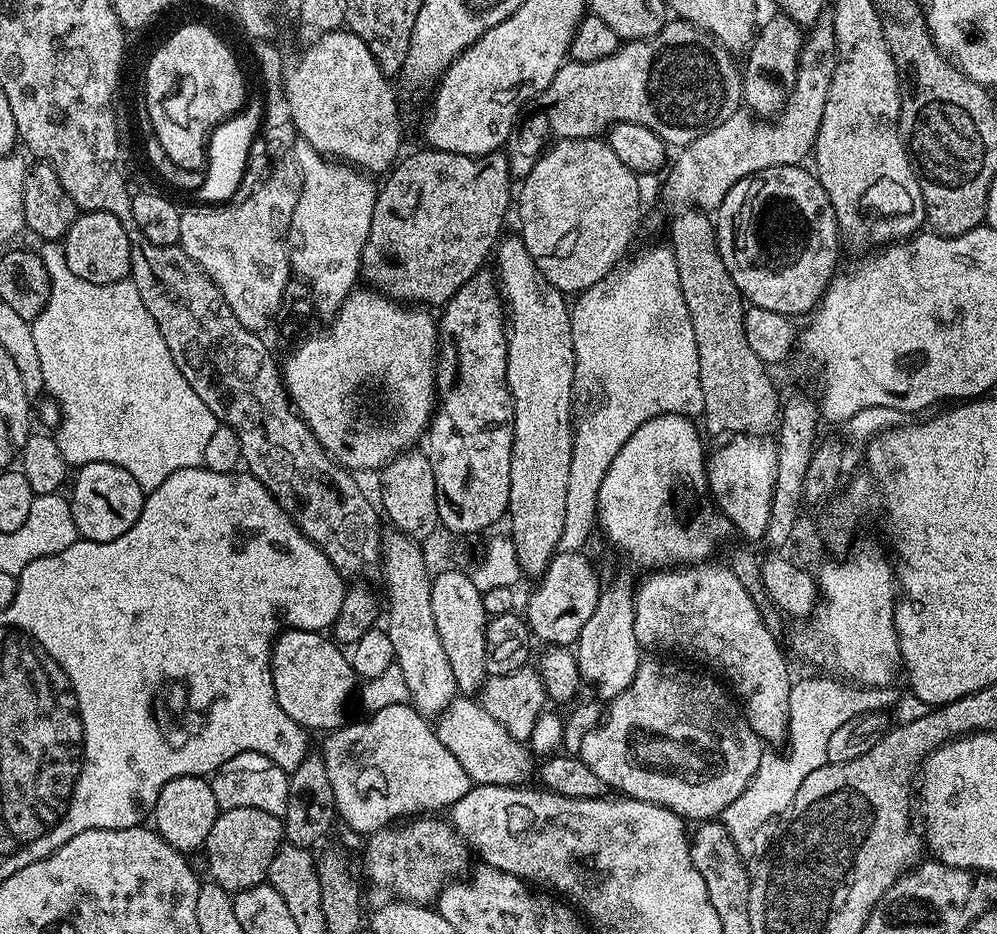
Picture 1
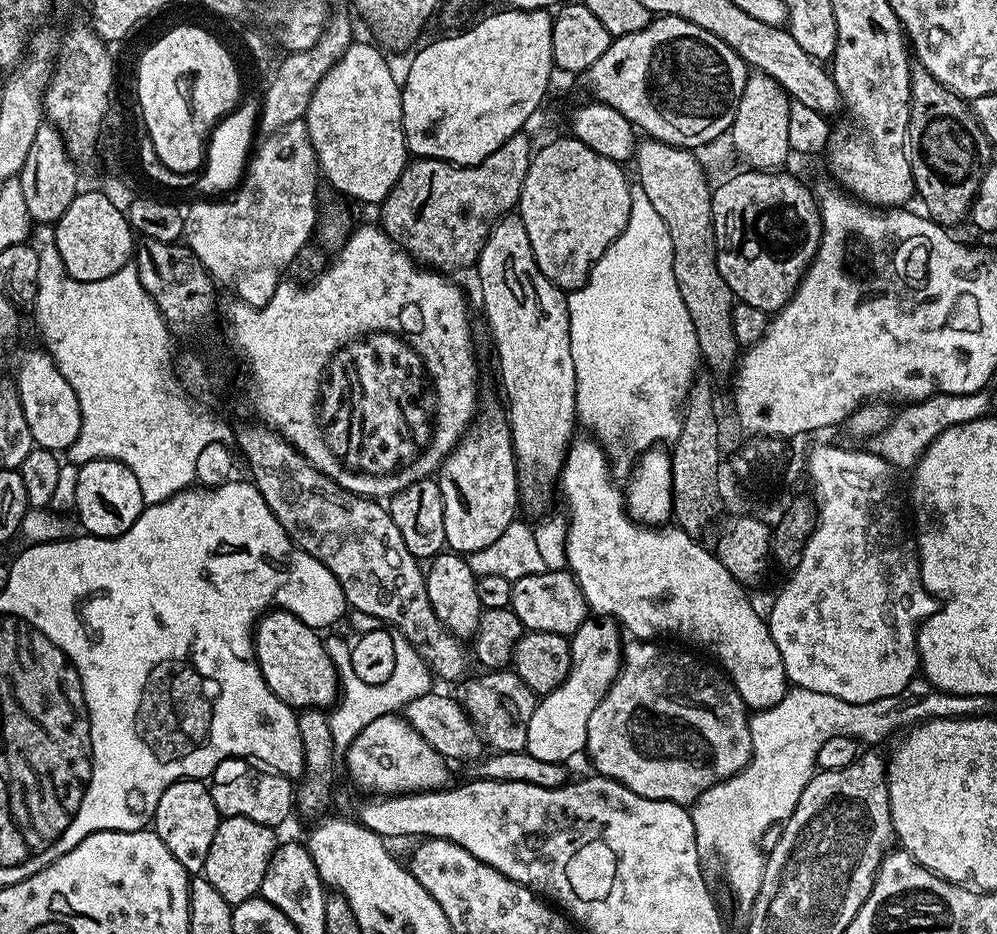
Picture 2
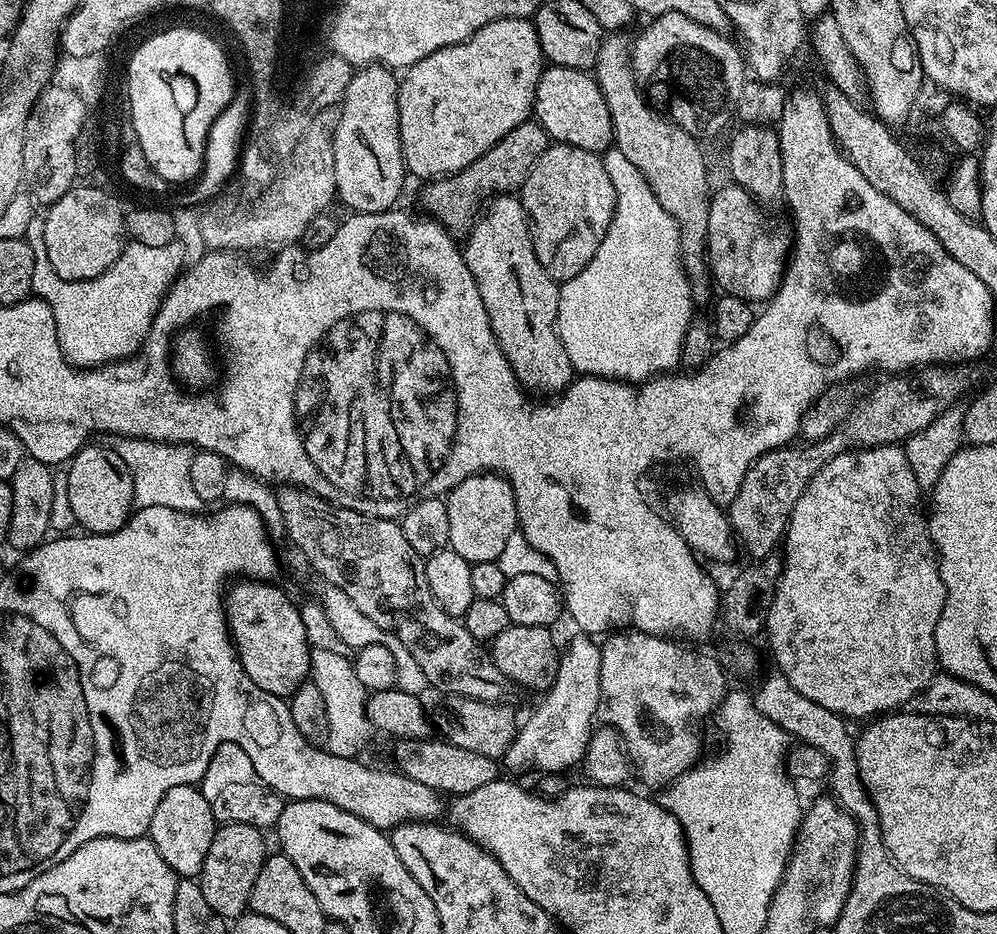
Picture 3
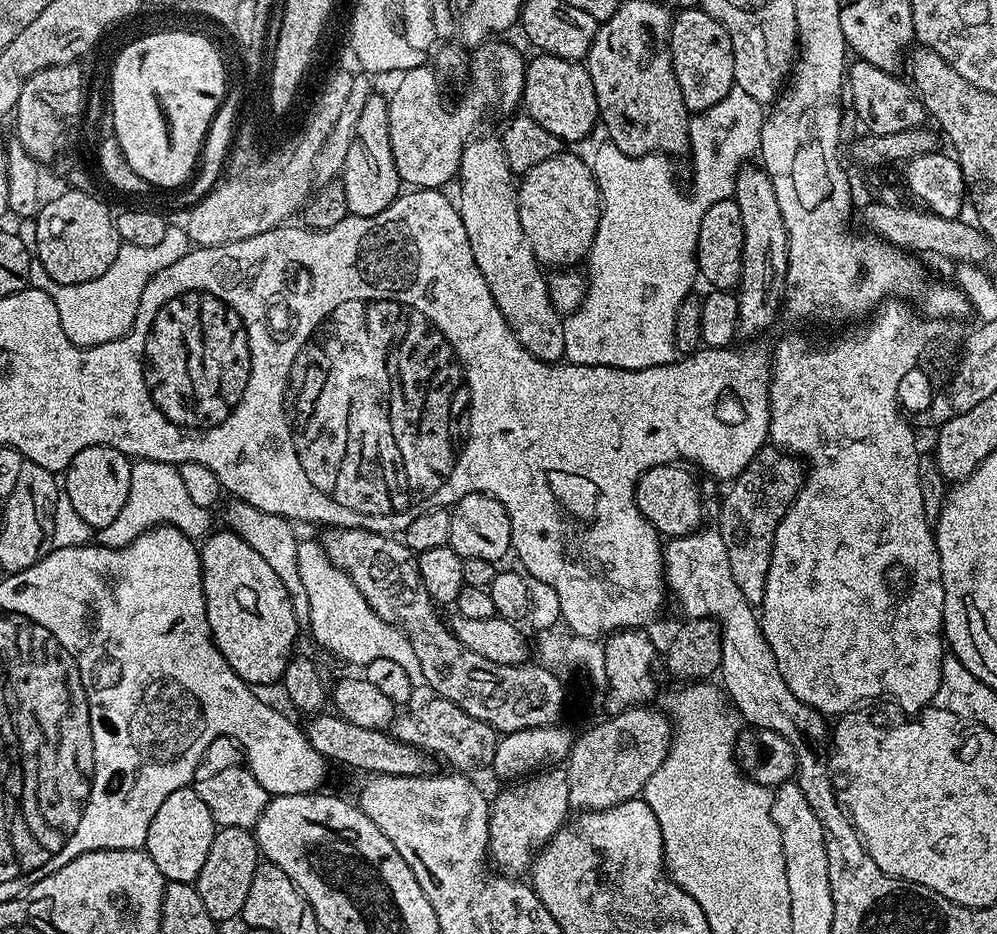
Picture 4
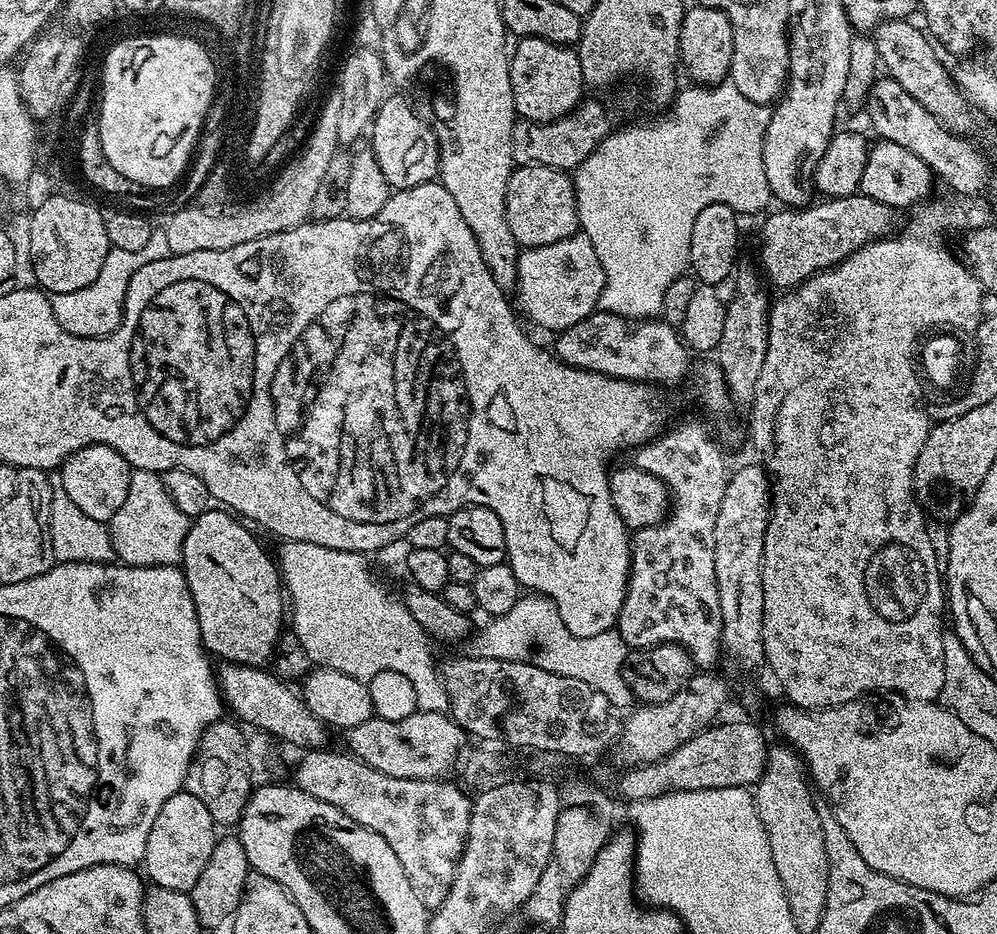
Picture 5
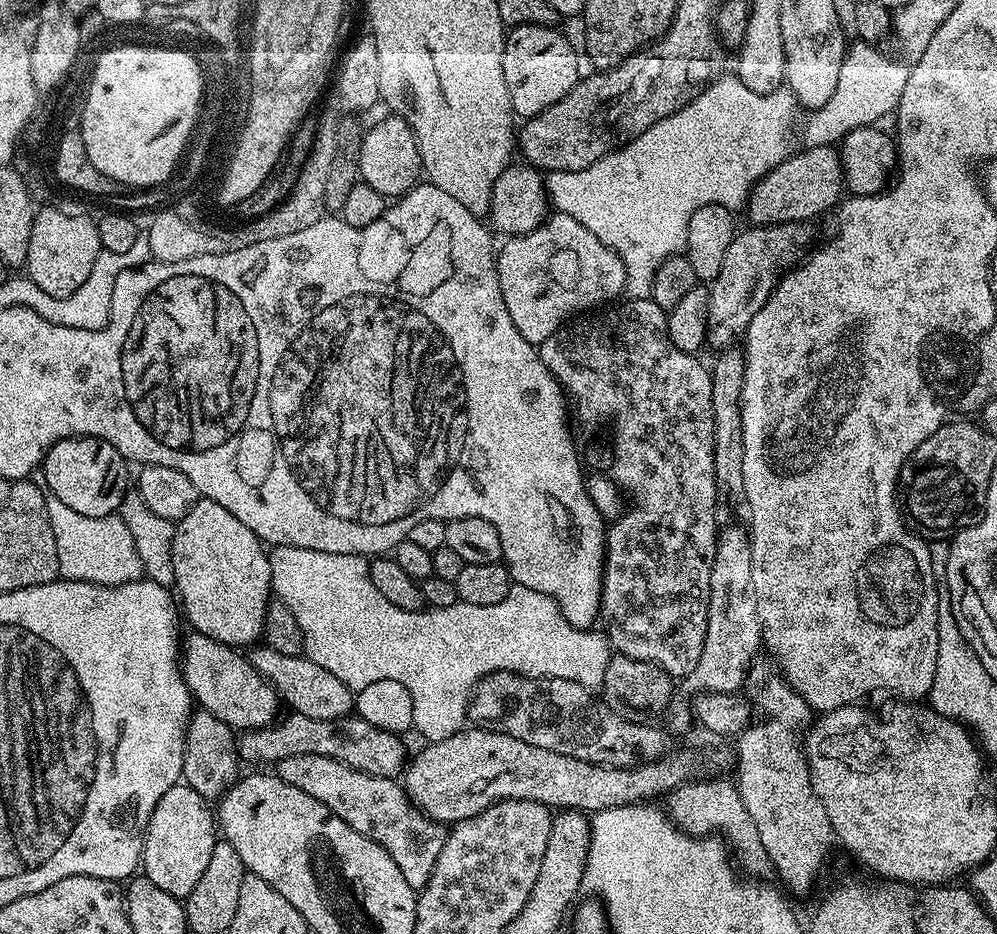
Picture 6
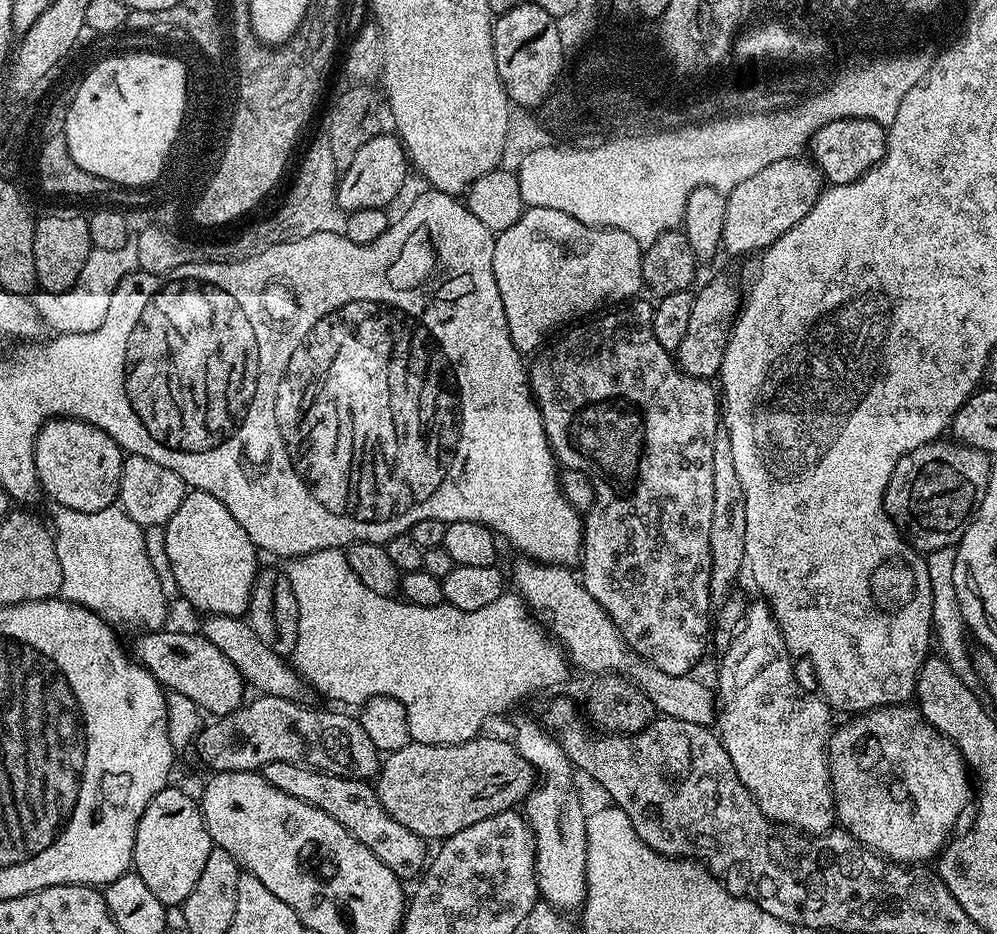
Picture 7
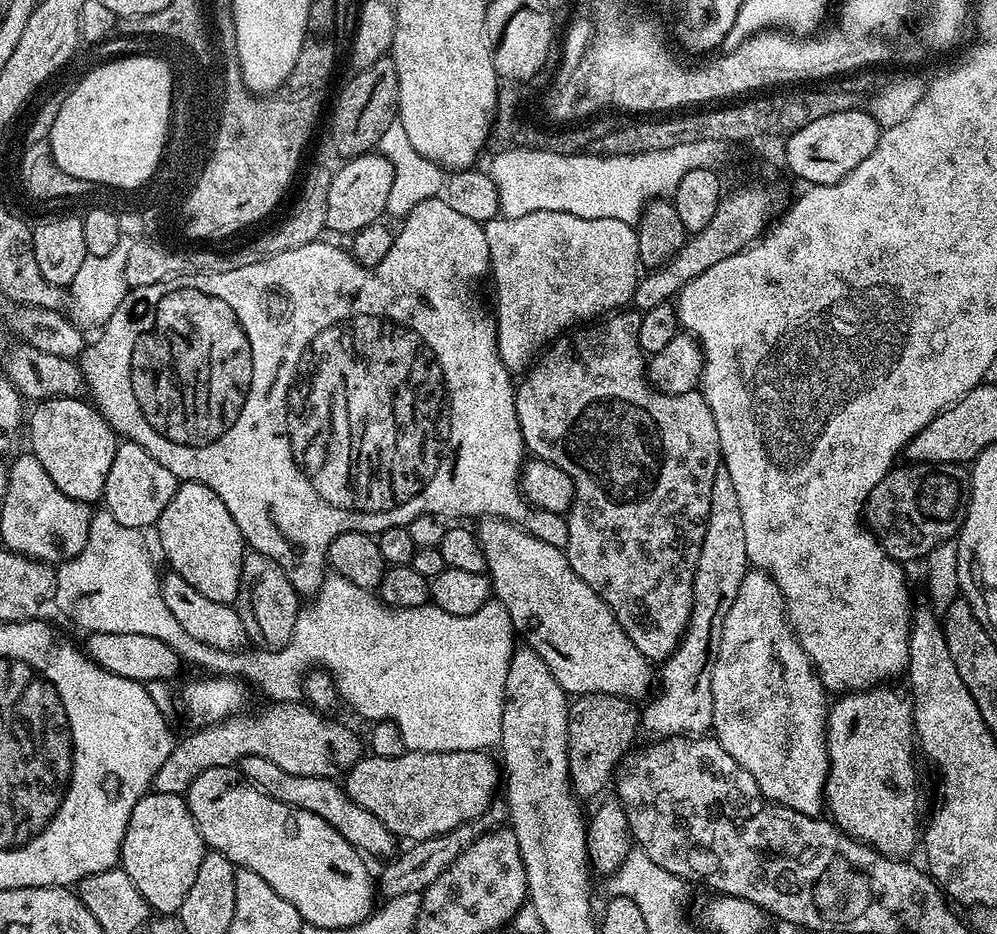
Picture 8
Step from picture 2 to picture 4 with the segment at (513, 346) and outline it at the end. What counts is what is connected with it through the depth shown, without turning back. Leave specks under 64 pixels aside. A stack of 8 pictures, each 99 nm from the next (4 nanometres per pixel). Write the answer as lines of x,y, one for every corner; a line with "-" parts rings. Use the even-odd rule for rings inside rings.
484,136
481,140
473,138
465,144
460,159
459,184
462,226
466,226
474,262
478,262
478,270
482,270
486,278
486,286
490,286
490,294
494,294
502,318
506,318
518,342
522,342
534,358
559,361
564,356
564,320
550,302
545,273
540,273
542,265
536,260
534,250
530,250
530,242
526,242
518,218
514,174
508,168
504,145
497,137
496,140
492,136

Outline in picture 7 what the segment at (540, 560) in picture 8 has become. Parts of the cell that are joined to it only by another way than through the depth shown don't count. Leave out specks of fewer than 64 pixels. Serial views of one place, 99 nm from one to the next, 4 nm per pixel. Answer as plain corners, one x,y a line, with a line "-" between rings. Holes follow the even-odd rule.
520,558
517,561
517,564
512,568
512,576
510,572
511,583
512,580
516,583
515,591
523,596
525,604
538,617
539,623
555,637
560,647
564,649
573,669
581,668
584,672
592,672
591,674
615,674
624,677
638,690
642,690
642,694
646,694
646,698
650,698
653,709
660,716
669,716
682,722
694,722
705,726
711,725
717,719
717,693
711,687
708,689
702,681
695,680
695,675
671,676
666,674
666,670
658,670
658,666
643,660
624,641
618,626
614,626
614,622
606,614
606,610
602,610
602,606
598,606
598,602
594,602
594,598
590,598
584,581
575,571
559,564
540,564
537,560
527,558

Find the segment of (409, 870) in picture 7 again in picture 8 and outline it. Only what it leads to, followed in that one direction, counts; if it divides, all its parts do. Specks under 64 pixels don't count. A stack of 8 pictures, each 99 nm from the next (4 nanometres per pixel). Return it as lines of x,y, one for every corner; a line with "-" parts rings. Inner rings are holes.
253,756
241,758
238,762
238,771
254,787
270,794
270,798
278,798
278,802
286,802
295,808
310,810
310,814
318,814
322,822
330,822
330,826
334,826
334,830
338,830
338,834
342,834
342,838
346,838
346,842
353,844
357,852
365,857
391,858
397,855
396,835
391,833
374,814
370,814
370,811
364,810
362,806
354,802
335,779
326,776
314,778
302,774
286,774
286,770
278,770
278,766
274,766
274,762
268,761
267,758

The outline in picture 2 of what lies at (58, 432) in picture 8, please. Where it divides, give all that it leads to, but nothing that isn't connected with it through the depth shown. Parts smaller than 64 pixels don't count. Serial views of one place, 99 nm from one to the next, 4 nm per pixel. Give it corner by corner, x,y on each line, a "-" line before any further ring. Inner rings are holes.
91,460
80,465
80,473
76,479
75,515
80,515
80,524
90,536
120,536
134,522
146,505
142,498
142,490
138,486
138,478
122,462
117,460

